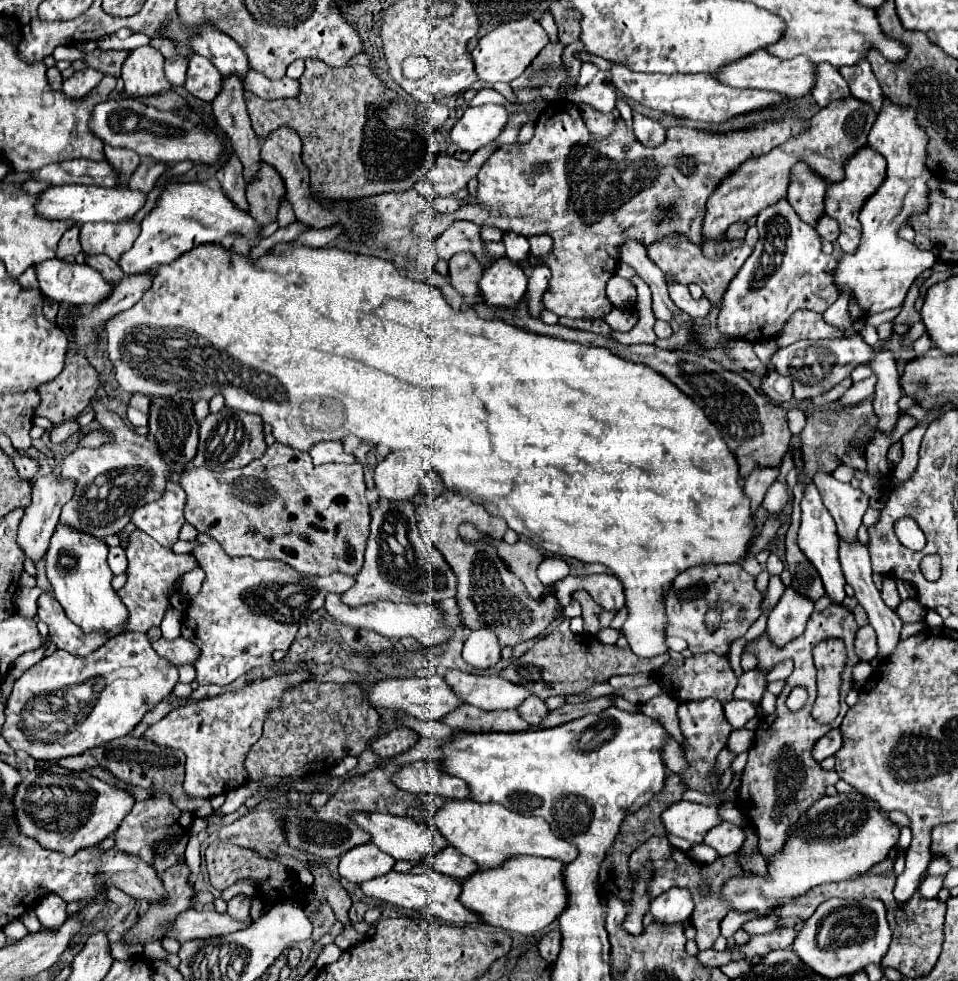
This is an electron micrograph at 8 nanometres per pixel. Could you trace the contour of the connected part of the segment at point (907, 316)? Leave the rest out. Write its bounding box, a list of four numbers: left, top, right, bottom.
[893,268,933,324]

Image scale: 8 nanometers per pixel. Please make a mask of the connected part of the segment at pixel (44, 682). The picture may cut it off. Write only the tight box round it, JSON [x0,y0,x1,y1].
[1,634,177,762]

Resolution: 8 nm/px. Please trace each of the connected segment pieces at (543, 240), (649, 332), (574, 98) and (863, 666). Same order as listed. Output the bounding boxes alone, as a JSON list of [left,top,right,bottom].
[[529,236,553,258],[613,316,657,344],[567,72,615,112],[853,661,874,686]]

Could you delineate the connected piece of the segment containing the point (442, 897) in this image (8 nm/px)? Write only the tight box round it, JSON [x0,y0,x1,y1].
[359,868,479,924]

